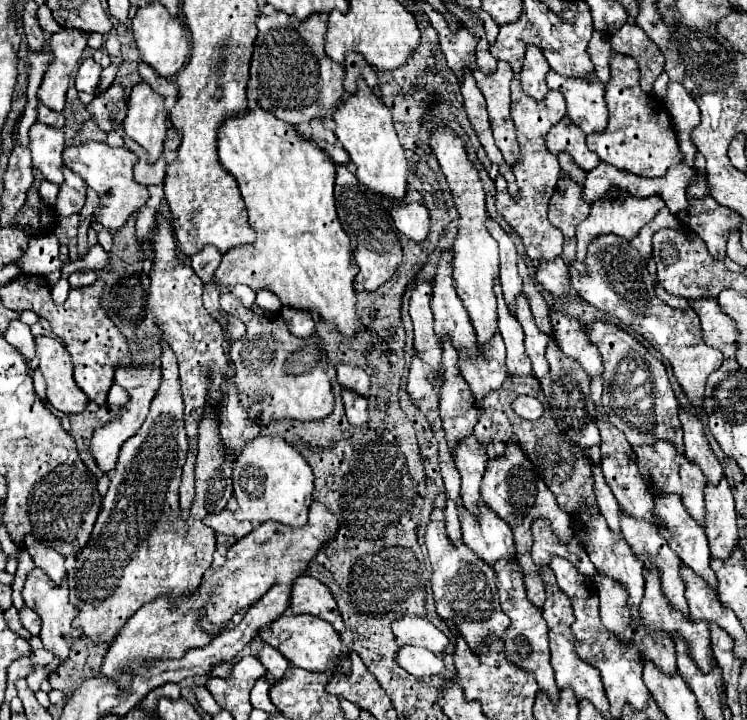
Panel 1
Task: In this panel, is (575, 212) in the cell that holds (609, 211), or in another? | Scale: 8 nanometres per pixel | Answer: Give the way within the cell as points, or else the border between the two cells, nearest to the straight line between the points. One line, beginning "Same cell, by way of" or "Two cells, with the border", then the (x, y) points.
Two cells, with the border (575, 259), (577, 252), (575, 231), (578, 224), (588, 217), (591, 205)

